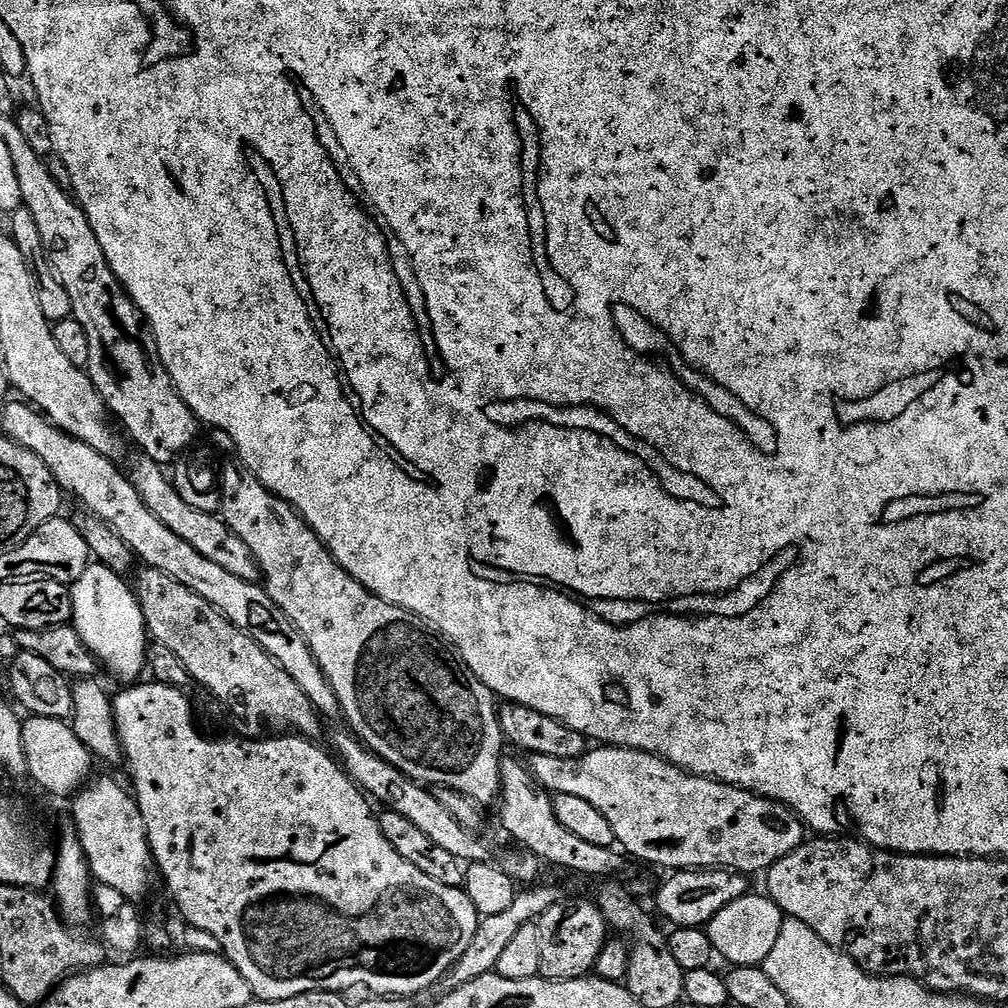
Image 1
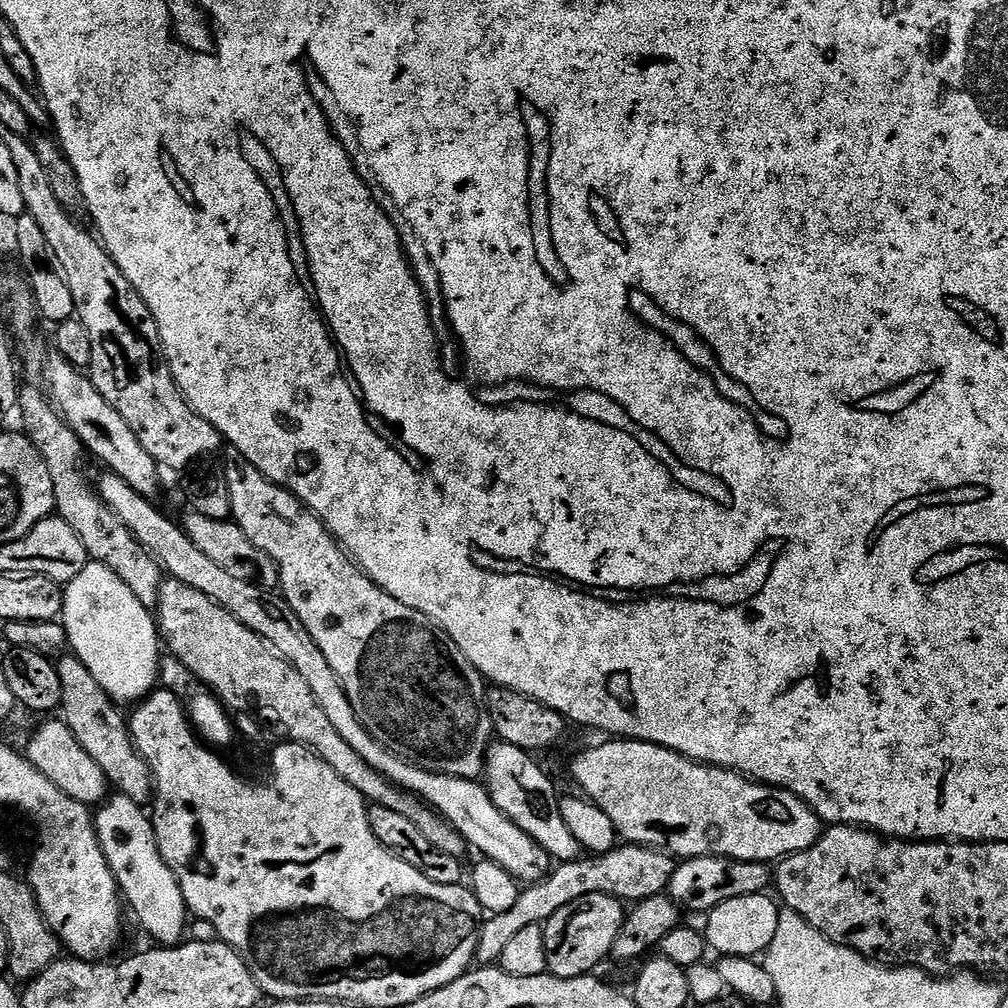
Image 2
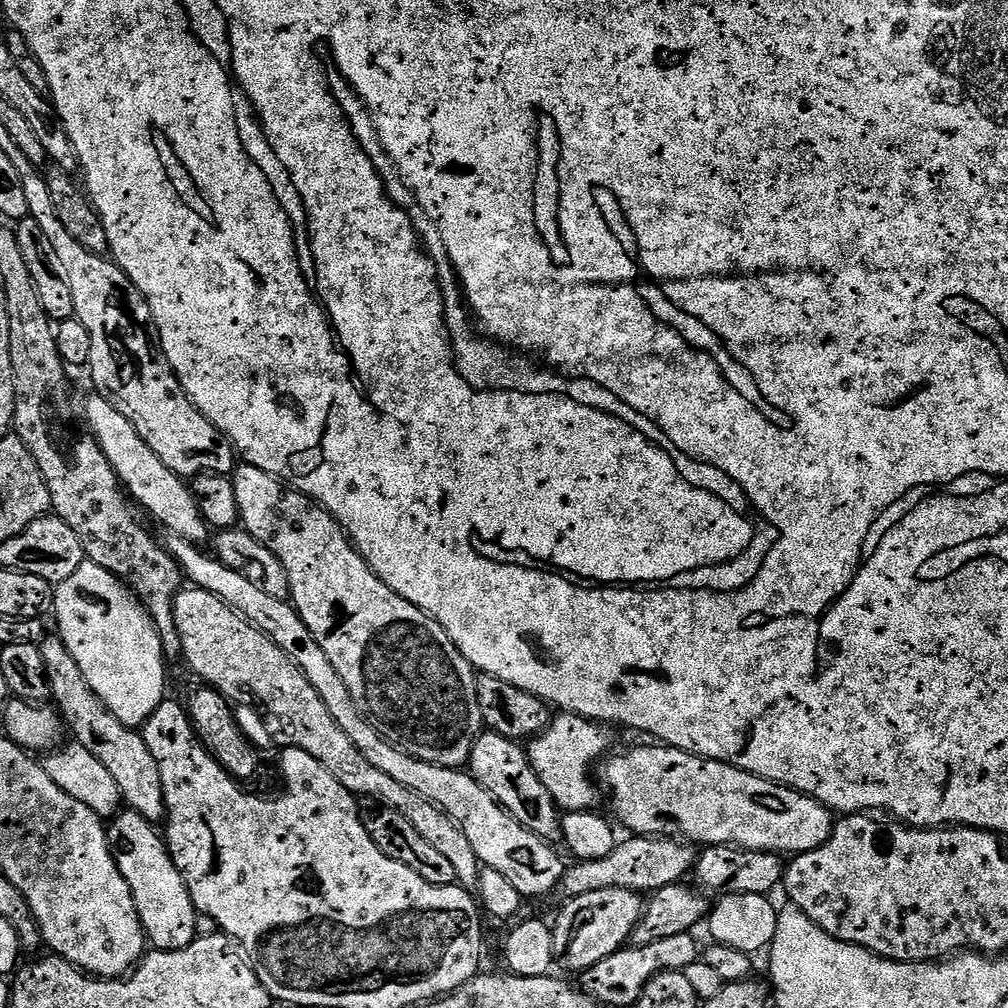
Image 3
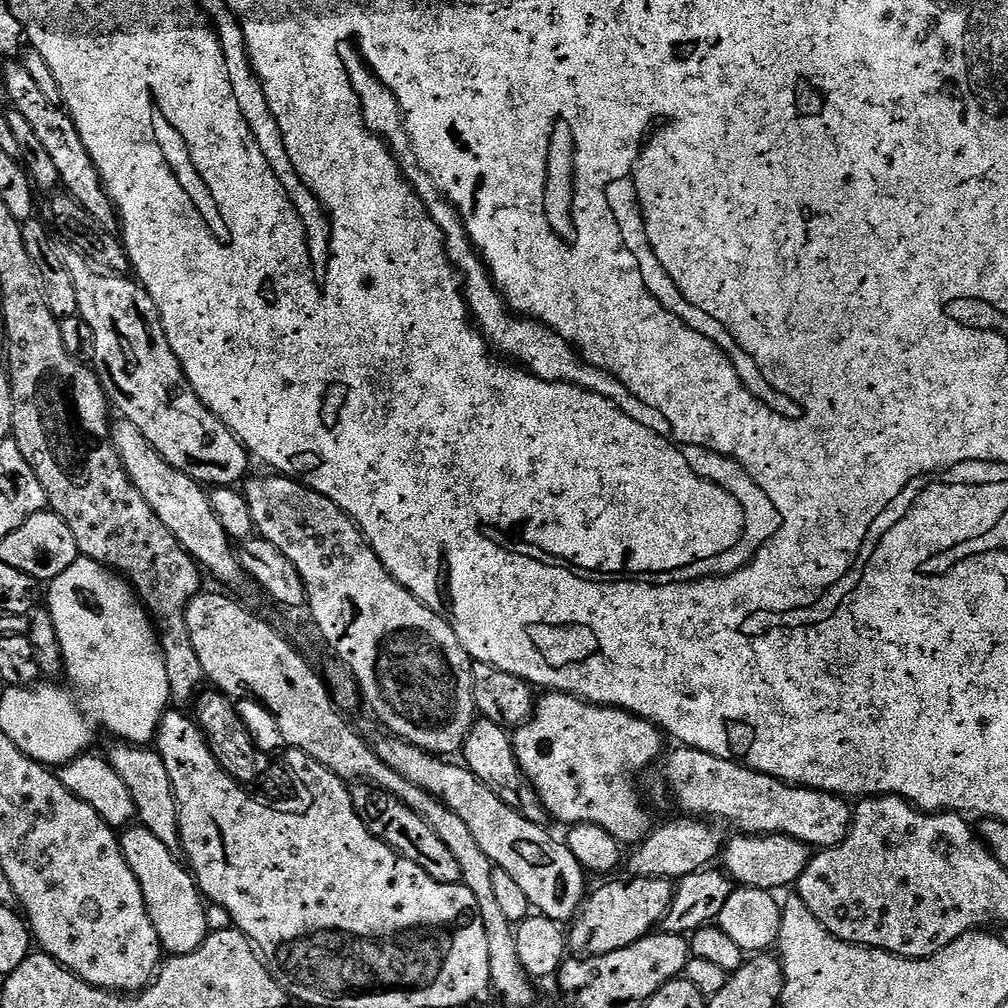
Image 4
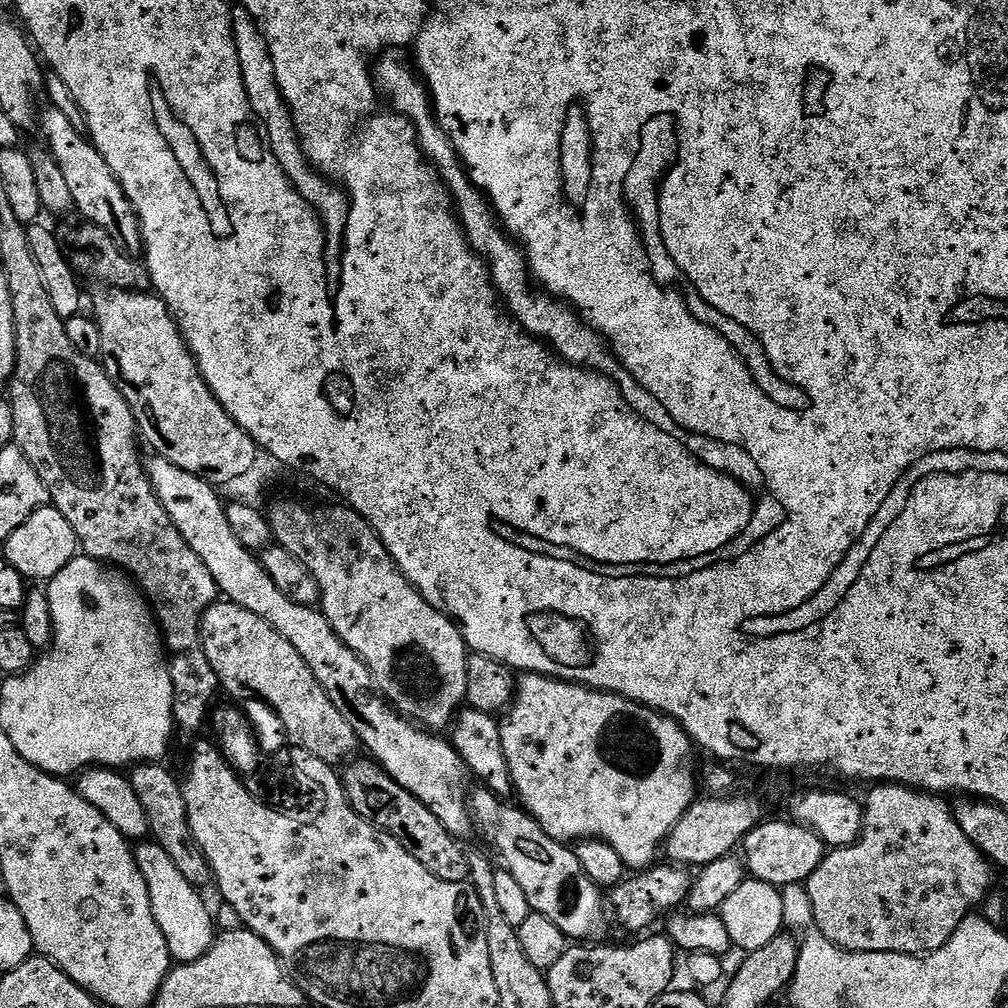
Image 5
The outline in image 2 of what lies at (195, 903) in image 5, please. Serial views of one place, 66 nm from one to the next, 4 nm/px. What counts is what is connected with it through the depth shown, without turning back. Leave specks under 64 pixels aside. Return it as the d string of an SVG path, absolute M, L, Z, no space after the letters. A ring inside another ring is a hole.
M116 794L94 812L96 837L114 874L121 897L132 907L136 920L160 946L175 946L185 939L190 913L180 893L178 878L166 866L156 845L149 813L138 802Z

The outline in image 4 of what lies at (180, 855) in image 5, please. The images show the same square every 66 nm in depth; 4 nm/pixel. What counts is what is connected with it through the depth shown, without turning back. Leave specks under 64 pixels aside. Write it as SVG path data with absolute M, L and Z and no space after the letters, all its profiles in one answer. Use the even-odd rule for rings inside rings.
M123 742L113 743L113 748L106 752L108 765L126 782L126 790L130 790L130 798L134 798L136 820L150 834L155 834L171 852L179 853L180 819L174 786L170 782L170 774L166 771L166 762L162 762L160 753L148 746L137 746Z

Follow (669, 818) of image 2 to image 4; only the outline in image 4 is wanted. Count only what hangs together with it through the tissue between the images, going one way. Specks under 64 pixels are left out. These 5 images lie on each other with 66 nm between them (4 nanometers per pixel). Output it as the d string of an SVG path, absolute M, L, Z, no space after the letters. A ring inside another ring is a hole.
M680 746L675 750L677 752L667 753L668 761L667 756L663 761L664 776L668 779L668 788L672 791L677 806L684 811L681 813L692 818L711 818L716 822L725 820L726 823L733 824L735 831L740 834L789 836L816 850L838 846L848 837L848 831L852 828L853 809L845 797L834 792L817 792L815 788L802 788L783 780L775 780L773 776L755 772L753 768L737 761L723 760L697 748Z

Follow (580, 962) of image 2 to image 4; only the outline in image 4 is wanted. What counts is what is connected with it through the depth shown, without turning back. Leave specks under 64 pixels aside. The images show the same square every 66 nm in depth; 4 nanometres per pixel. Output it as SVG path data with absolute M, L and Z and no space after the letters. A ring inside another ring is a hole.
M645 876L627 879L612 880L585 895L566 932L572 956L597 956L622 950L649 935L663 921L672 901L673 881Z

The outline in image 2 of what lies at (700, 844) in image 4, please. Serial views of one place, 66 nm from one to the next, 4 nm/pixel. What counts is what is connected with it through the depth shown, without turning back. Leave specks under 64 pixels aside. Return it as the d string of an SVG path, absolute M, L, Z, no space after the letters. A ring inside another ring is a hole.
M621 843L603 854L579 860L565 860L557 863L544 879L537 884L529 884L523 889L506 914L488 916L480 925L480 937L476 947L476 960L481 965L492 966L499 961L502 950L526 926L535 924L543 926L545 922L562 906L570 906L578 898L586 894L606 894L615 896L622 902L639 902L659 896L672 881L674 867L673 857L657 848L644 848L640 844Z

